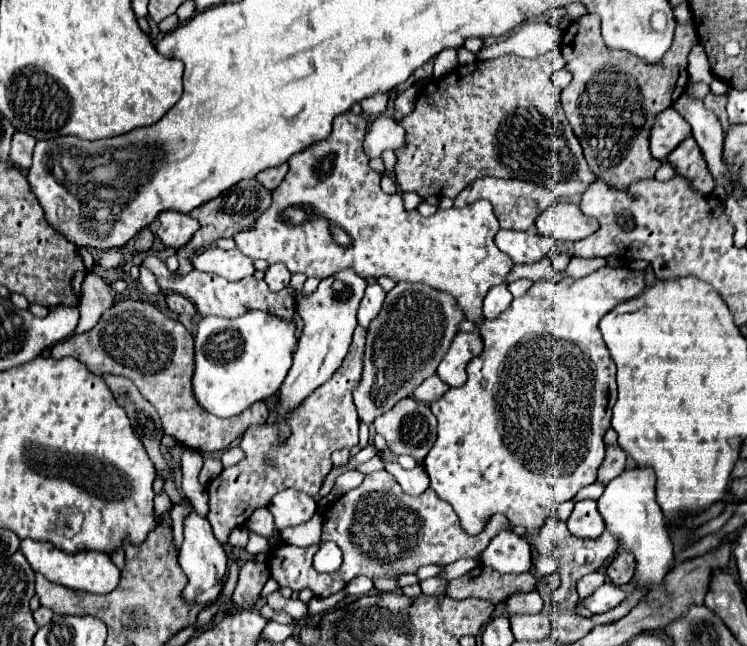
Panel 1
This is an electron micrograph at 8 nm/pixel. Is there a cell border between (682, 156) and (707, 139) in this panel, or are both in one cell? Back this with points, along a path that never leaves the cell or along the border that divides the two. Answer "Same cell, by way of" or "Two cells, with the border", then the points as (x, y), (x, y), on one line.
Two cells, with the border (692, 135), (693, 139), (698, 143), (708, 168), (714, 177), (715, 190), (713, 194)

